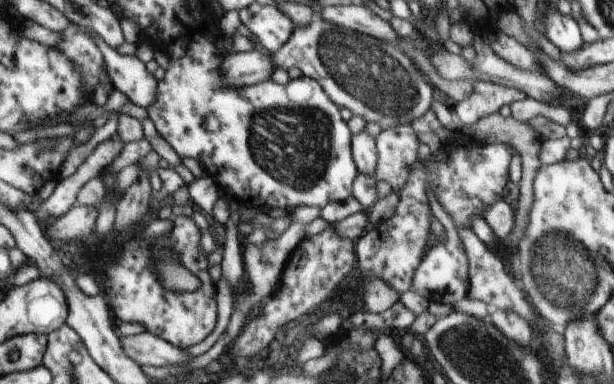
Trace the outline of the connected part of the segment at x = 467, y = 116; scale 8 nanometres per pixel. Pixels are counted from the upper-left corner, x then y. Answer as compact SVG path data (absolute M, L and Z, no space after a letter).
M474 82L472 95L457 102L453 111L458 115L458 126L475 125L482 117L498 112L504 105L524 100L528 95L515 88L491 82Z

